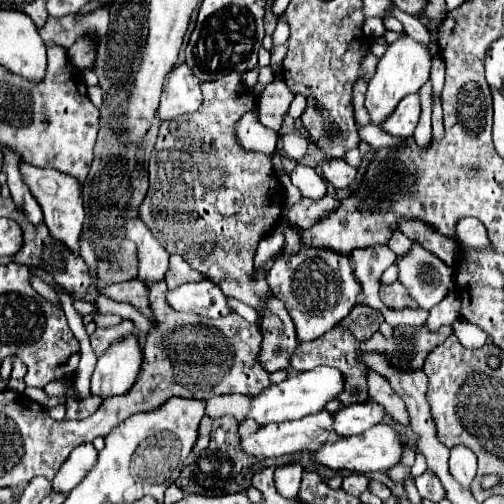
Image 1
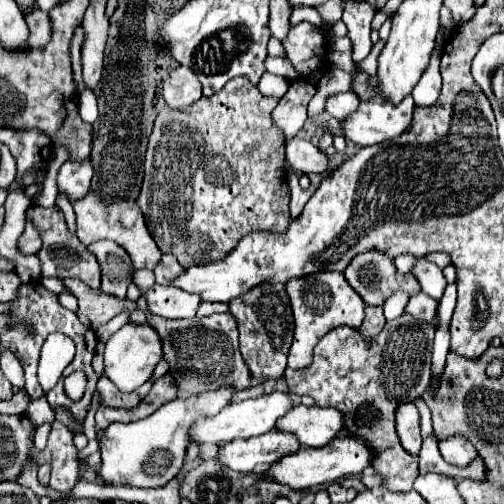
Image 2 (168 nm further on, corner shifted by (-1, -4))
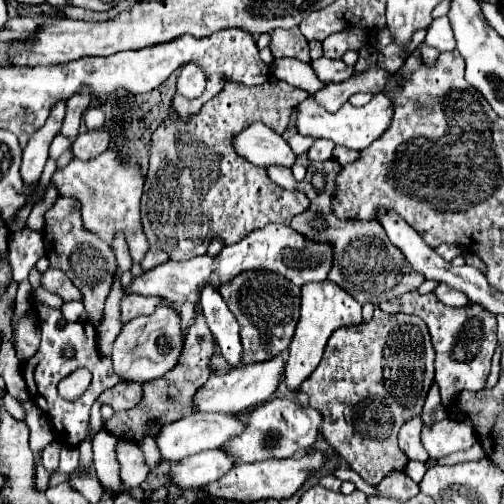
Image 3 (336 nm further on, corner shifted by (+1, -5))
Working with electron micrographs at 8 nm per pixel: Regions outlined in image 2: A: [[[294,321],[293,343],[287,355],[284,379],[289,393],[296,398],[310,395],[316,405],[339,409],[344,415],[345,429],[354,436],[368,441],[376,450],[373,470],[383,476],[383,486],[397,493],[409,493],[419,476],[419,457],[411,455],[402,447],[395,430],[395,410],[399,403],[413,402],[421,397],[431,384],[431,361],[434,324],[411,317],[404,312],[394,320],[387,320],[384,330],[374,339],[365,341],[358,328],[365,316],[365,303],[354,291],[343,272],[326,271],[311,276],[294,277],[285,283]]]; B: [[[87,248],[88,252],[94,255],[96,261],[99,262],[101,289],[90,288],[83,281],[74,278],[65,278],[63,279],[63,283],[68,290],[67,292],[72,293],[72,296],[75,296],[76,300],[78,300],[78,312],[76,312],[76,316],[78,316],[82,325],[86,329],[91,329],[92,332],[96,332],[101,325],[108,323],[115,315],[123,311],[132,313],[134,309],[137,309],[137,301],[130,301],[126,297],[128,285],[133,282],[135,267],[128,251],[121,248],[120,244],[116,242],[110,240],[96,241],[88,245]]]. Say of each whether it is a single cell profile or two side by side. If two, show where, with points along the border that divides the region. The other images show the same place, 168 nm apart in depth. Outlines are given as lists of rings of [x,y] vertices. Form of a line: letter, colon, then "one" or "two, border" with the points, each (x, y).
A: two, border (357, 330), (350, 325), (335, 326), (314, 346), (309, 364), (301, 368), (287, 368)
B: two, border (100, 289), (121, 299), (126, 297)

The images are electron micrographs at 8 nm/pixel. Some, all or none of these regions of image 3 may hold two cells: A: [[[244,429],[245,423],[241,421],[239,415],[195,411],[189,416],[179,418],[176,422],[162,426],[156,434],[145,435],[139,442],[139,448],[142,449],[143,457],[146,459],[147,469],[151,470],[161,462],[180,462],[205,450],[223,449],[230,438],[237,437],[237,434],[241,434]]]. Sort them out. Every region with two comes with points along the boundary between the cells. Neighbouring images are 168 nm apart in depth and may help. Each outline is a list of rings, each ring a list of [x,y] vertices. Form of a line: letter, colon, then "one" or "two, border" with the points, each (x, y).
A: two, border (155, 434), (155, 445), (160, 454), (161, 461)

